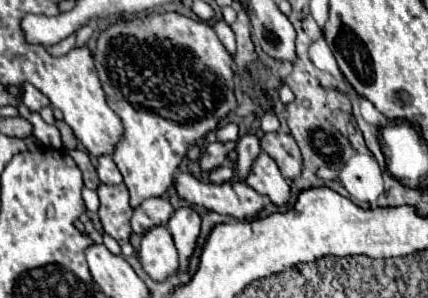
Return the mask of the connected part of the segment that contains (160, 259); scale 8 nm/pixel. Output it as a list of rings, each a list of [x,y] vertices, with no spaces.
[[[155,226],[143,234],[139,258],[141,258],[143,270],[155,282],[163,282],[171,274],[175,274],[179,268],[177,248],[165,226]]]

